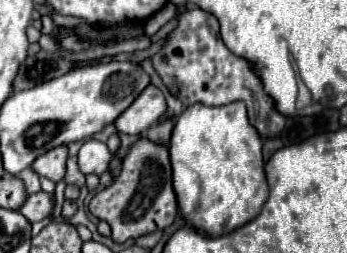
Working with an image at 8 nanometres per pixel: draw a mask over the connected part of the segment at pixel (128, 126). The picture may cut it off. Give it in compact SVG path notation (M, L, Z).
M148 85L142 95L138 95L138 99L116 119L116 127L120 133L128 133L128 135L142 135L146 133L162 115L166 113L166 99L164 93L154 87Z

